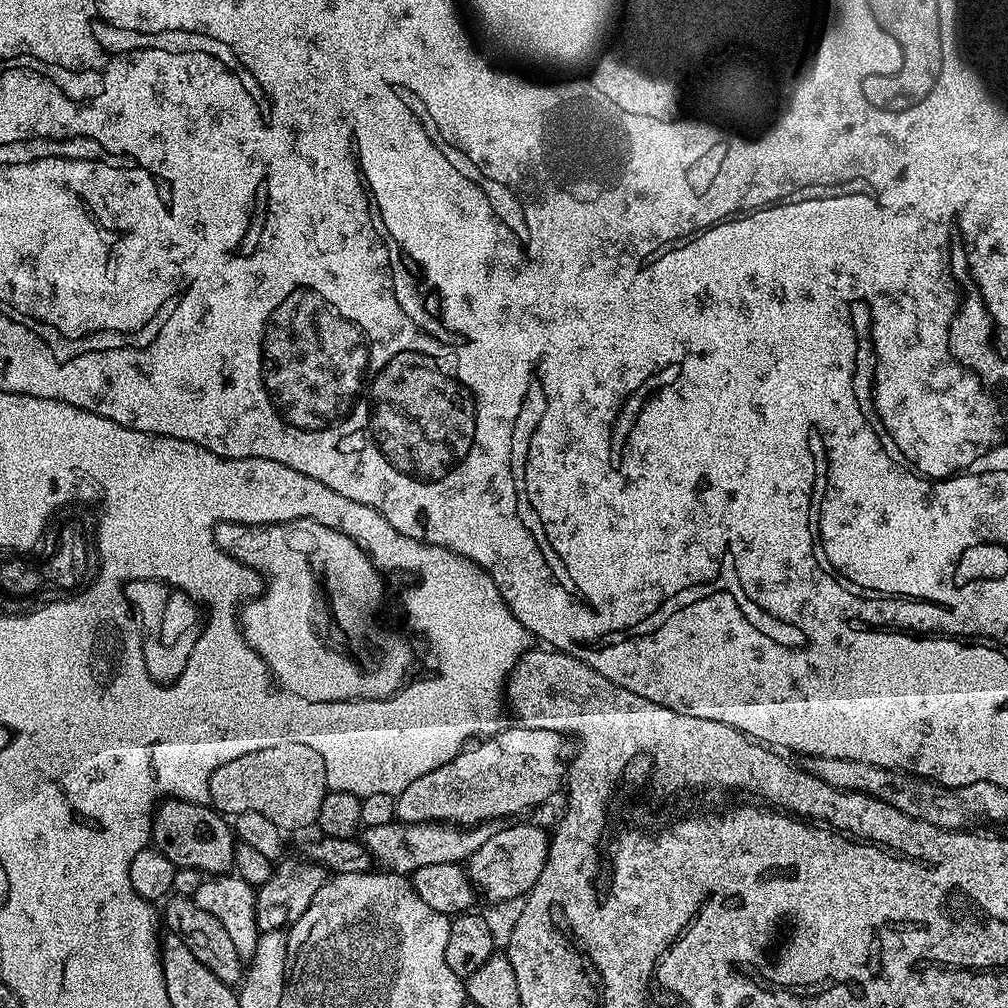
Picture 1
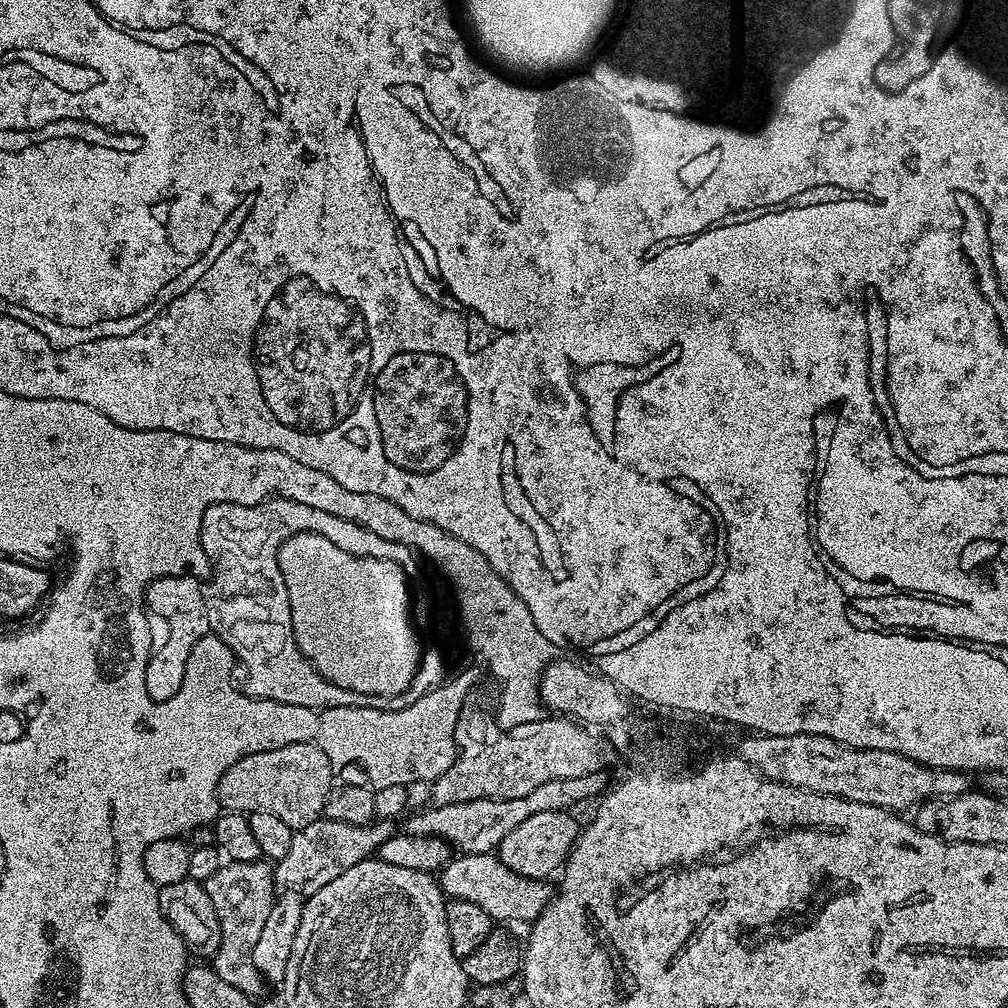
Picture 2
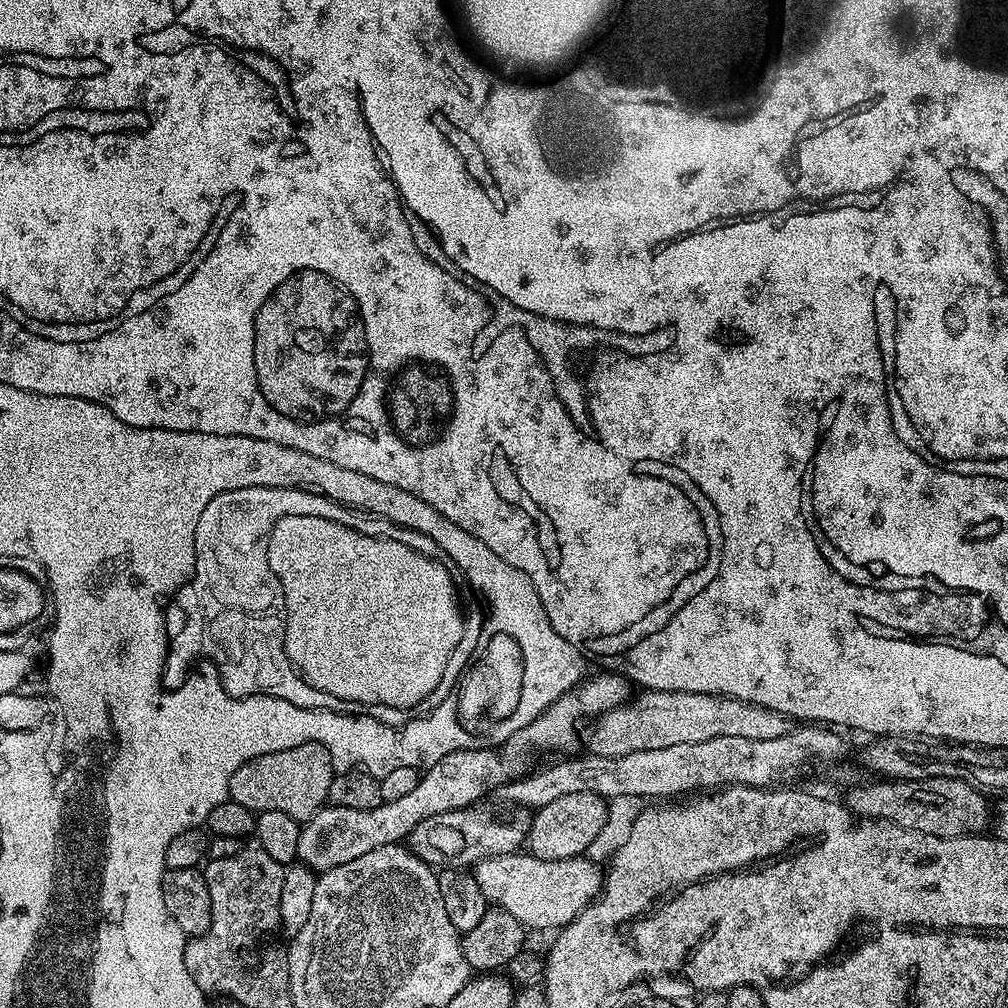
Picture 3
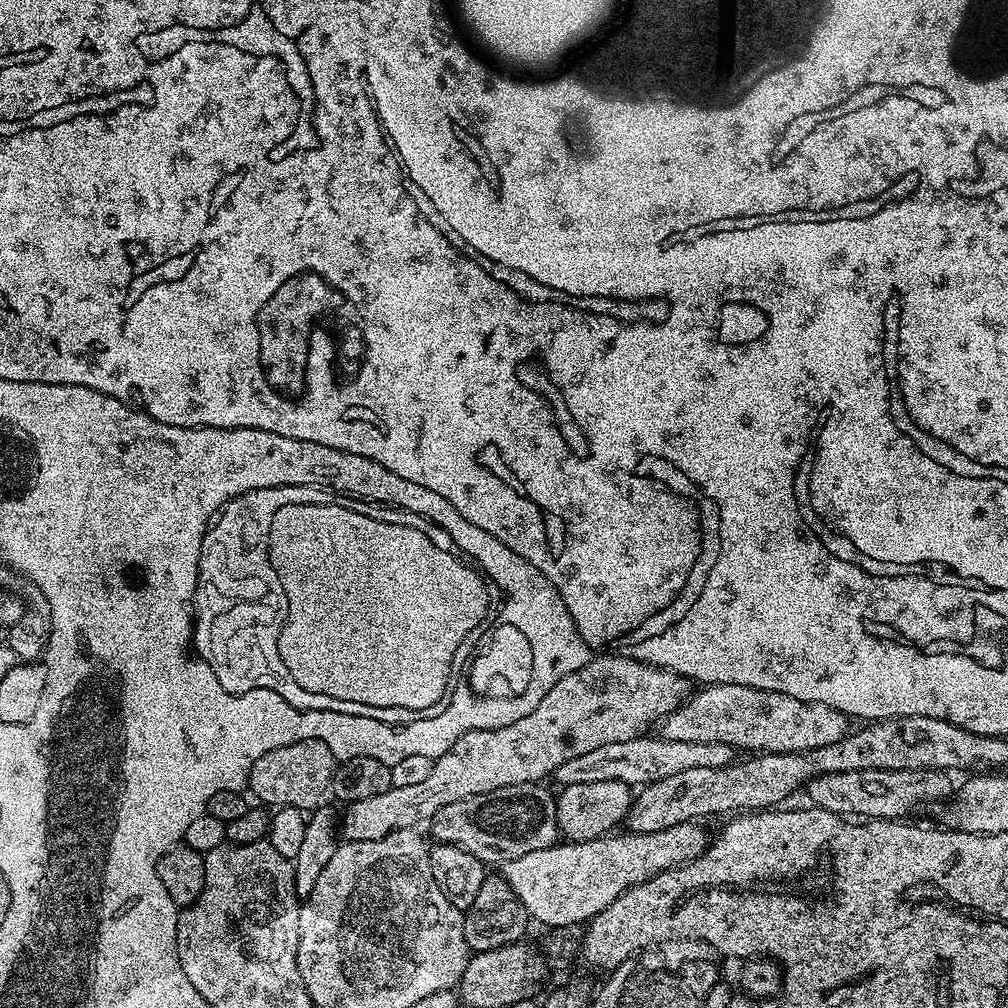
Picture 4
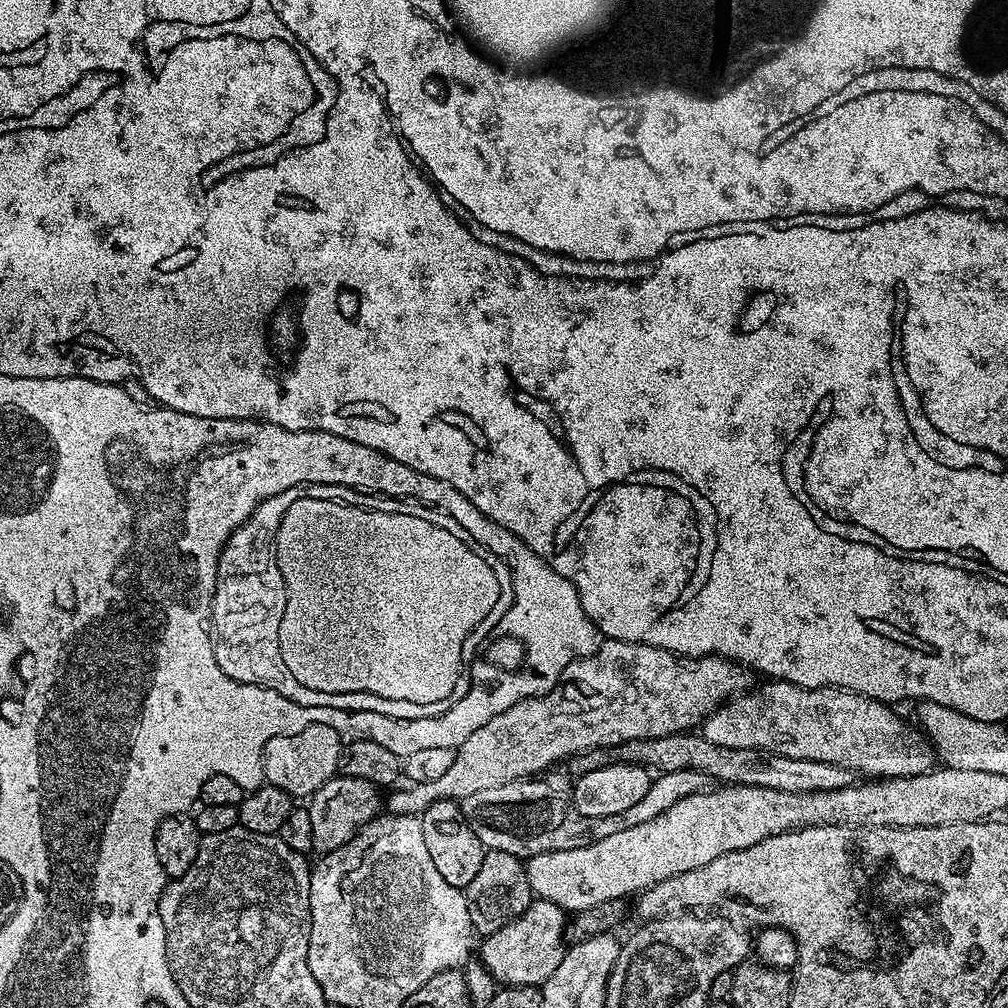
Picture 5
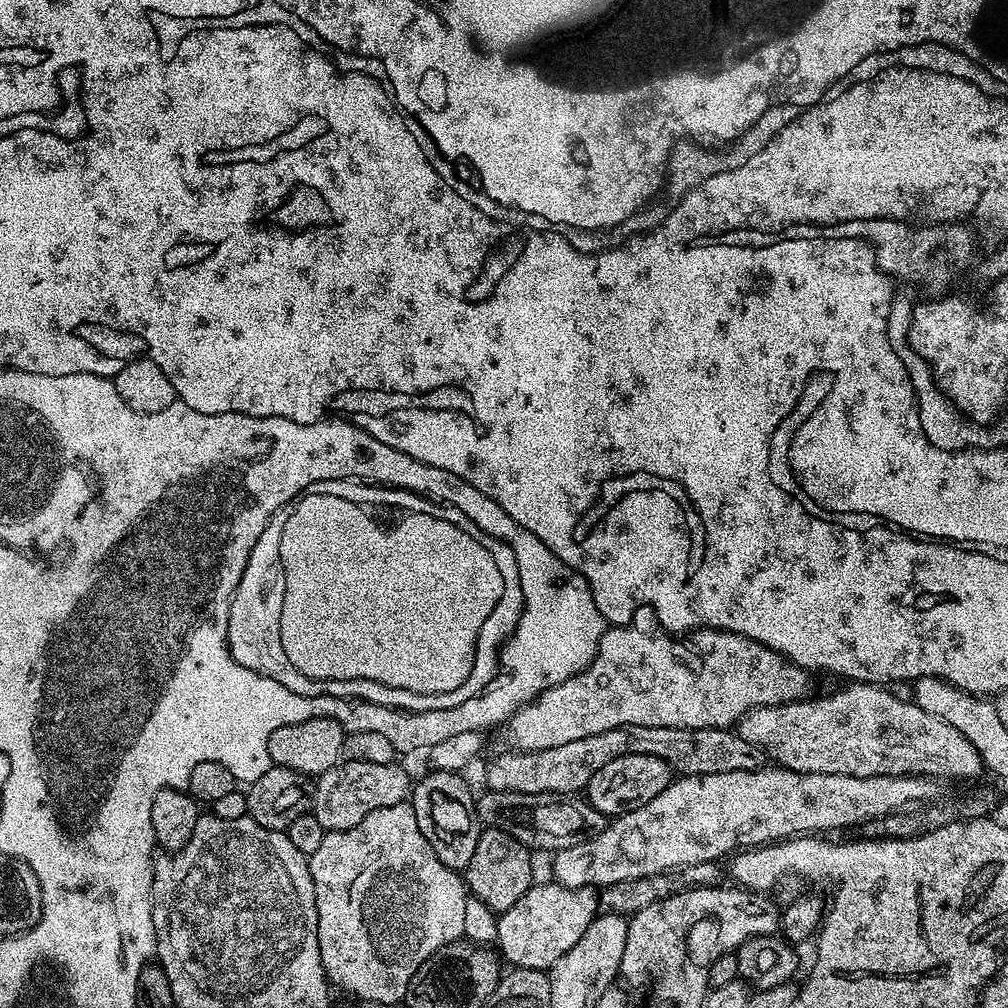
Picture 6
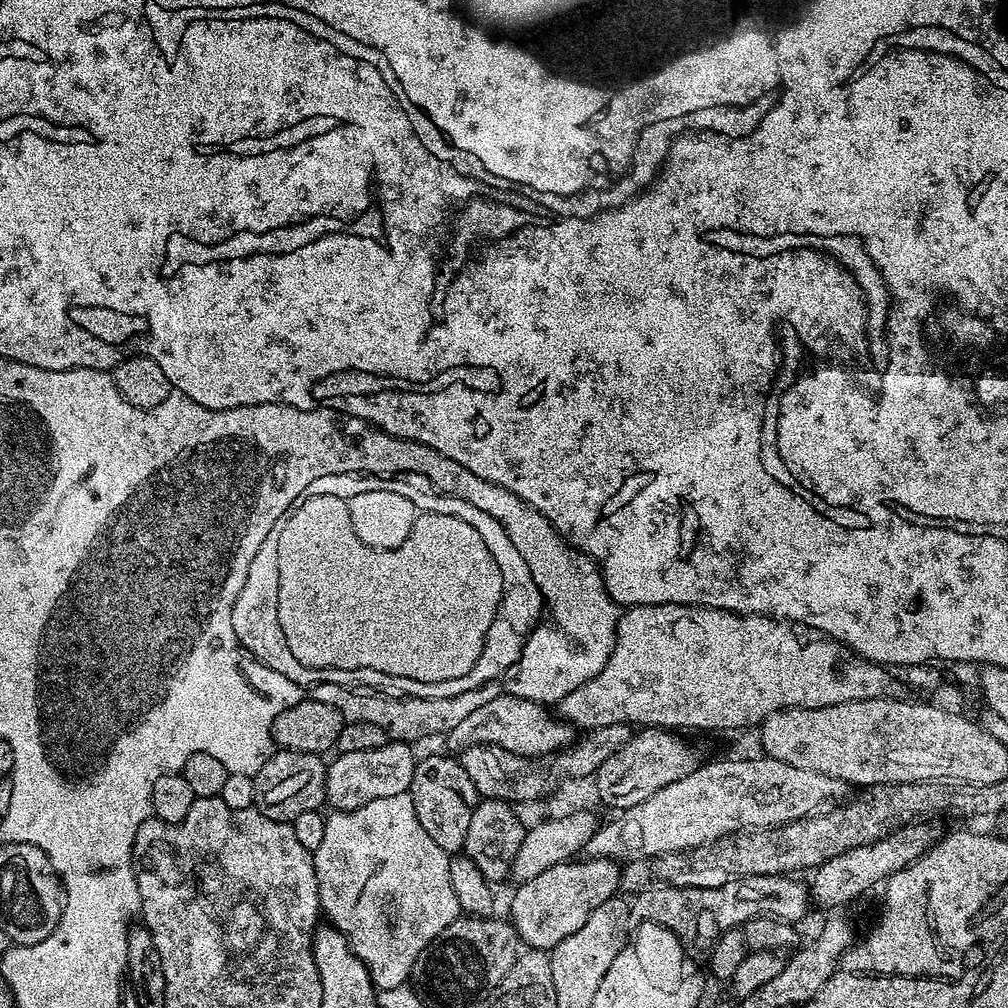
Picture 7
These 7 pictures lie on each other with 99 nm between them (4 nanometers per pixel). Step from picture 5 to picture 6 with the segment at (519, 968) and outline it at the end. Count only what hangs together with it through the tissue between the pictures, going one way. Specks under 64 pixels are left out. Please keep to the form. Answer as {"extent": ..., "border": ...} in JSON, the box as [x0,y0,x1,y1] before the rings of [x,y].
{"extent":[495,882,599,969],"border":[[[555,882],[533,883],[510,910],[499,913],[495,947],[507,963],[509,960],[512,968],[551,969],[558,958],[586,934],[586,926],[596,919],[599,907],[597,889],[591,886],[567,888]]]}

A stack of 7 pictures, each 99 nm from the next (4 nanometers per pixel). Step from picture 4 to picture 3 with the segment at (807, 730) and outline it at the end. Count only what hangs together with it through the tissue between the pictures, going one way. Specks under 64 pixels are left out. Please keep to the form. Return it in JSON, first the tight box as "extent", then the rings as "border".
{"extent":[587,690,790,756],"border":[[[644,690],[641,696],[629,699],[628,703],[612,708],[595,721],[588,732],[587,751],[593,756],[621,756],[638,750],[663,750],[666,746],[678,746],[682,742],[707,742],[709,738],[778,738],[790,727],[789,717],[762,706],[747,704],[729,696],[690,694],[689,692],[653,692]]]}

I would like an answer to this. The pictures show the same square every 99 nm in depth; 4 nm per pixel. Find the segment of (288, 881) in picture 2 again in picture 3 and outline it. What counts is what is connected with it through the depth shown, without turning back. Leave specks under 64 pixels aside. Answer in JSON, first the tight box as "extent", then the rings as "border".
{"extent":[296,748,523,874],"border":[[[459,748],[446,754],[421,775],[418,786],[402,798],[385,800],[370,810],[346,810],[346,806],[328,804],[317,809],[313,816],[303,821],[298,838],[296,860],[319,874],[342,862],[354,862],[378,846],[390,846],[407,841],[410,830],[434,814],[442,814],[459,808],[471,808],[483,801],[487,794],[495,793],[502,784],[519,777],[523,771],[518,760],[496,760],[496,748]]]}

